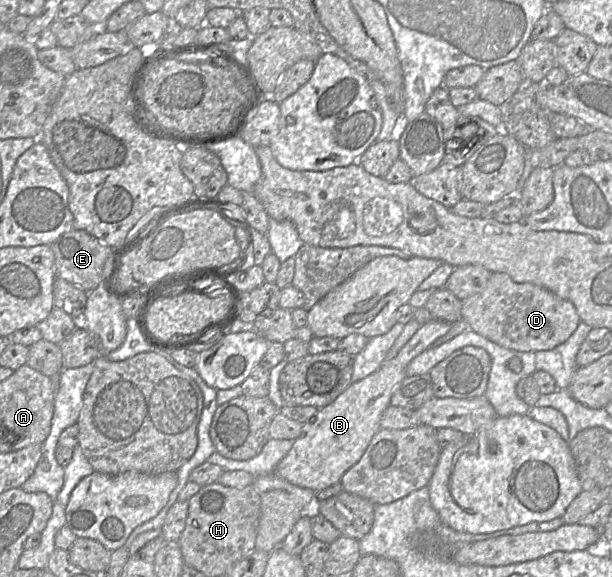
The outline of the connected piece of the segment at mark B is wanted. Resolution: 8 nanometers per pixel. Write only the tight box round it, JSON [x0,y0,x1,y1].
[275,319,450,490]

